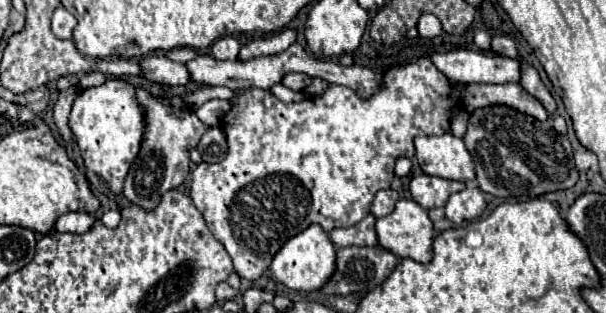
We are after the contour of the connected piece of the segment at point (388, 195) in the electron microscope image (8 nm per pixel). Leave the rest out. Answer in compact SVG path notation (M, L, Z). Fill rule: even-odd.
M393 189L379 191L379 193L375 195L373 203L371 203L371 213L373 213L375 217L385 217L387 213L393 211L397 199L399 199L399 195L397 195L397 191L393 191Z

